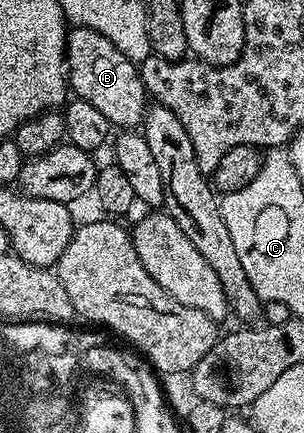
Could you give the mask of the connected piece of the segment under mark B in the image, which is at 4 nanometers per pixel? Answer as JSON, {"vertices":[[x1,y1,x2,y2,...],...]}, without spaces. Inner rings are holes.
{"vertices":[[76,26,67,32,67,81,69,90,76,98,89,100,93,108,97,108,105,120,109,120,115,128,139,128,143,125,143,113,149,105,149,95,143,82,139,79,139,68,136,63,119,51,114,44,109,44,105,36,93,32,84,26]]}

